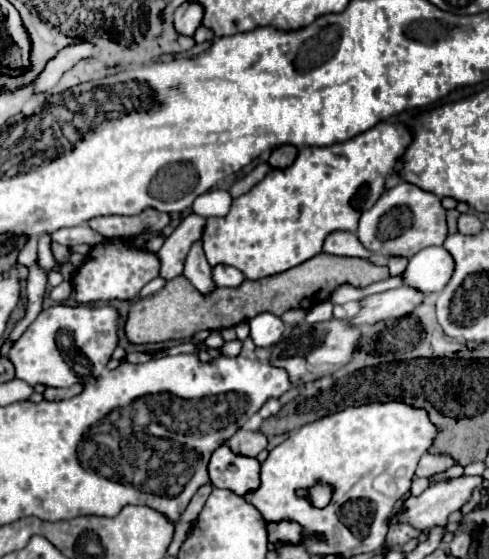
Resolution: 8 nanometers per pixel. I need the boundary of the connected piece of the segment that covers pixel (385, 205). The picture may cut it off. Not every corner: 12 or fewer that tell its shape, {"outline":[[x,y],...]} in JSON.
{"outline":[[408,182],[362,214],[366,250],[406,258],[440,246],[440,198]]}

